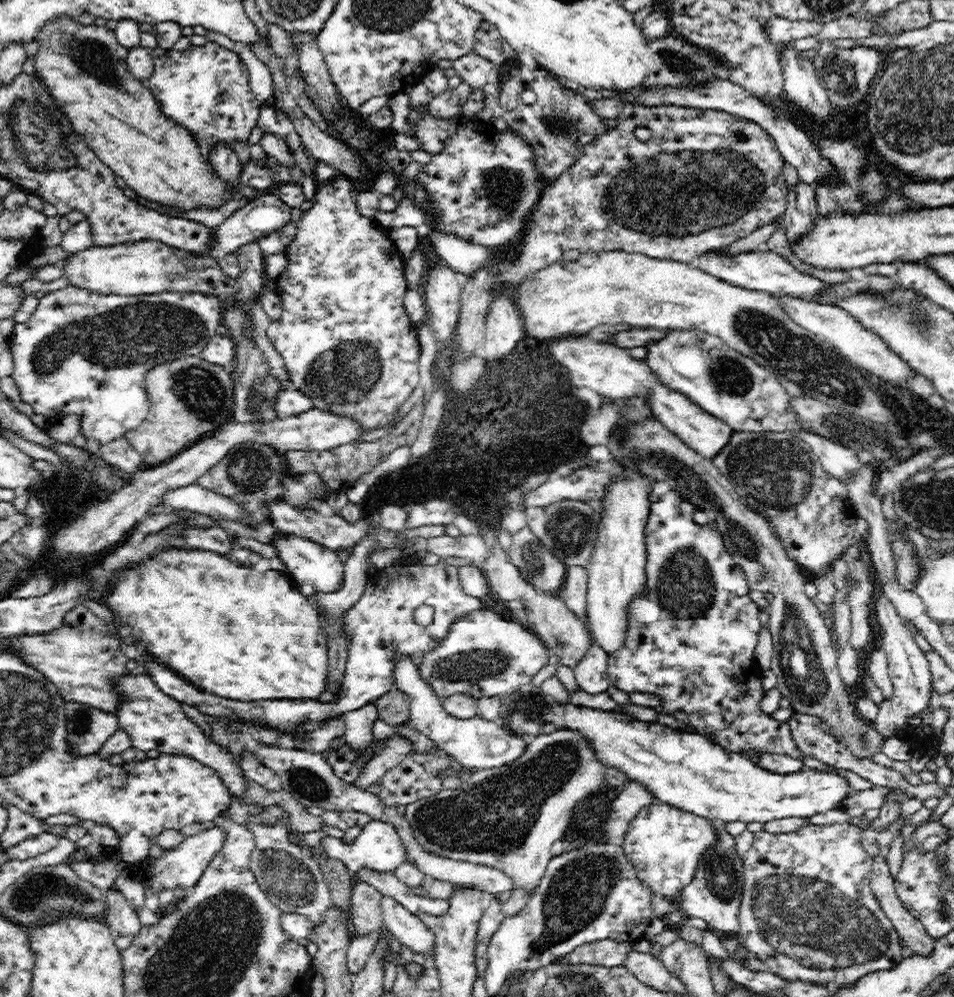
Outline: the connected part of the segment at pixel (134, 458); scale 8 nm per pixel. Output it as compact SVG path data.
M125 437L102 445L96 453L102 460L105 460L106 464L112 464L129 473L135 473L146 467L142 456L134 450Z

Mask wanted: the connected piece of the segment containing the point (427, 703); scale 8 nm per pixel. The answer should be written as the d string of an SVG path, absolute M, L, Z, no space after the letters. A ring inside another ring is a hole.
M394 654L394 681L397 689L404 692L411 701L411 723L434 741L438 748L456 758L462 766L476 771L500 768L506 764L510 765L526 750L527 738L514 736L496 721L487 721L477 716L467 719L454 718L442 699L422 679L418 666L412 663L410 656Z

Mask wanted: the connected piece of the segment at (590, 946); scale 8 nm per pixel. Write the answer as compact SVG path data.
M604 939L576 947L556 962L560 964L594 964L594 966L612 968L622 966L630 951L632 951L630 942Z

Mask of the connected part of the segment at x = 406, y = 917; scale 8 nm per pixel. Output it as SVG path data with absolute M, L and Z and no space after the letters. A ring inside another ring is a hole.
M382 896L380 906L384 927L403 946L420 953L429 952L434 948L434 933L420 917L406 910L391 896Z

